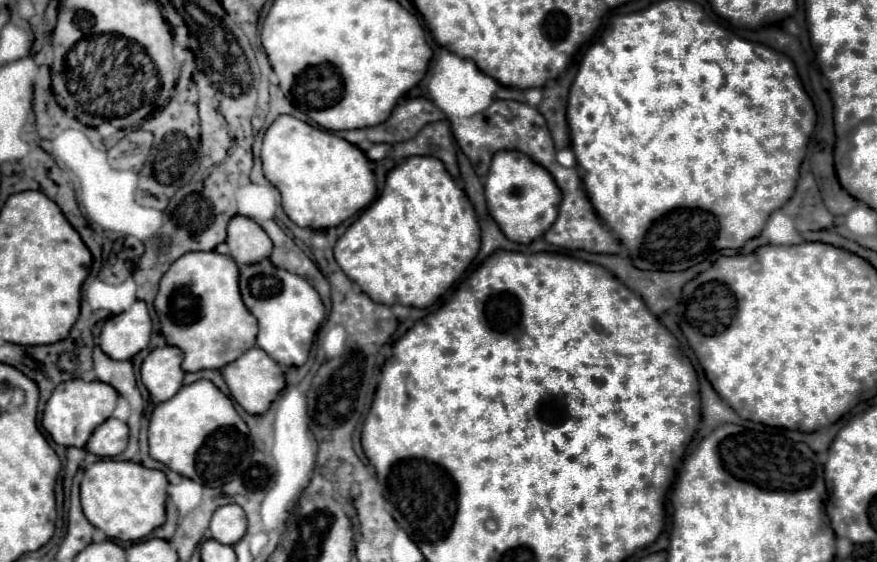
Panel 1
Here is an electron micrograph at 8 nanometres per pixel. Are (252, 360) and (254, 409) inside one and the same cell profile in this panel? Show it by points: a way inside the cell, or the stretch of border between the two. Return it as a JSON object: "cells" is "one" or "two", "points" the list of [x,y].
{"cells":"one","points":[[254,385]]}

